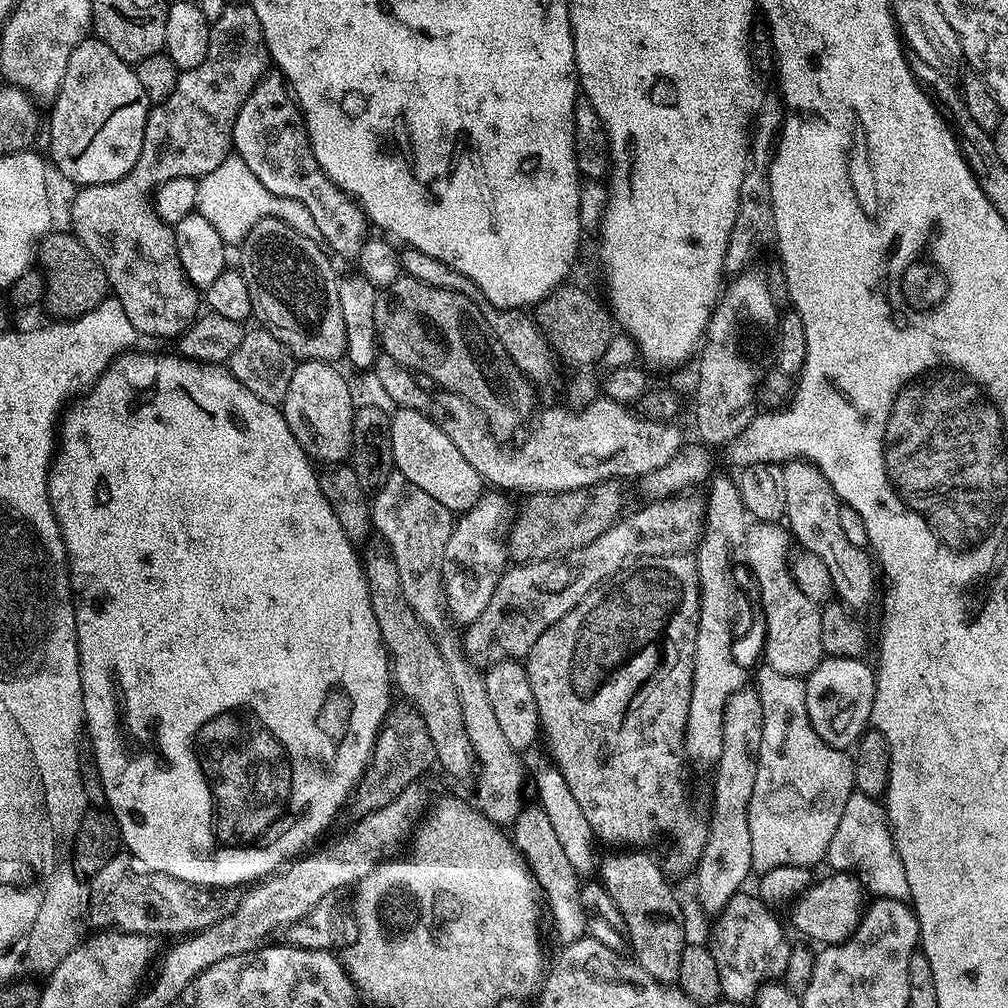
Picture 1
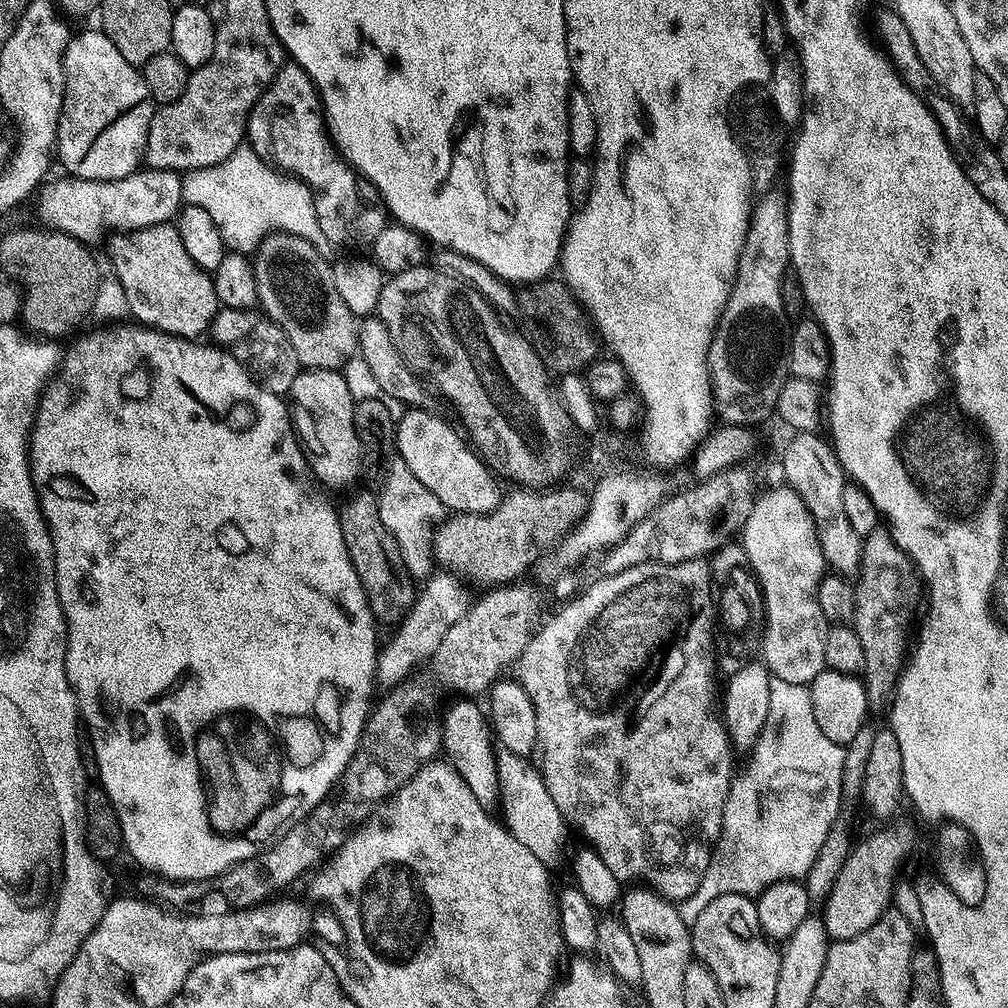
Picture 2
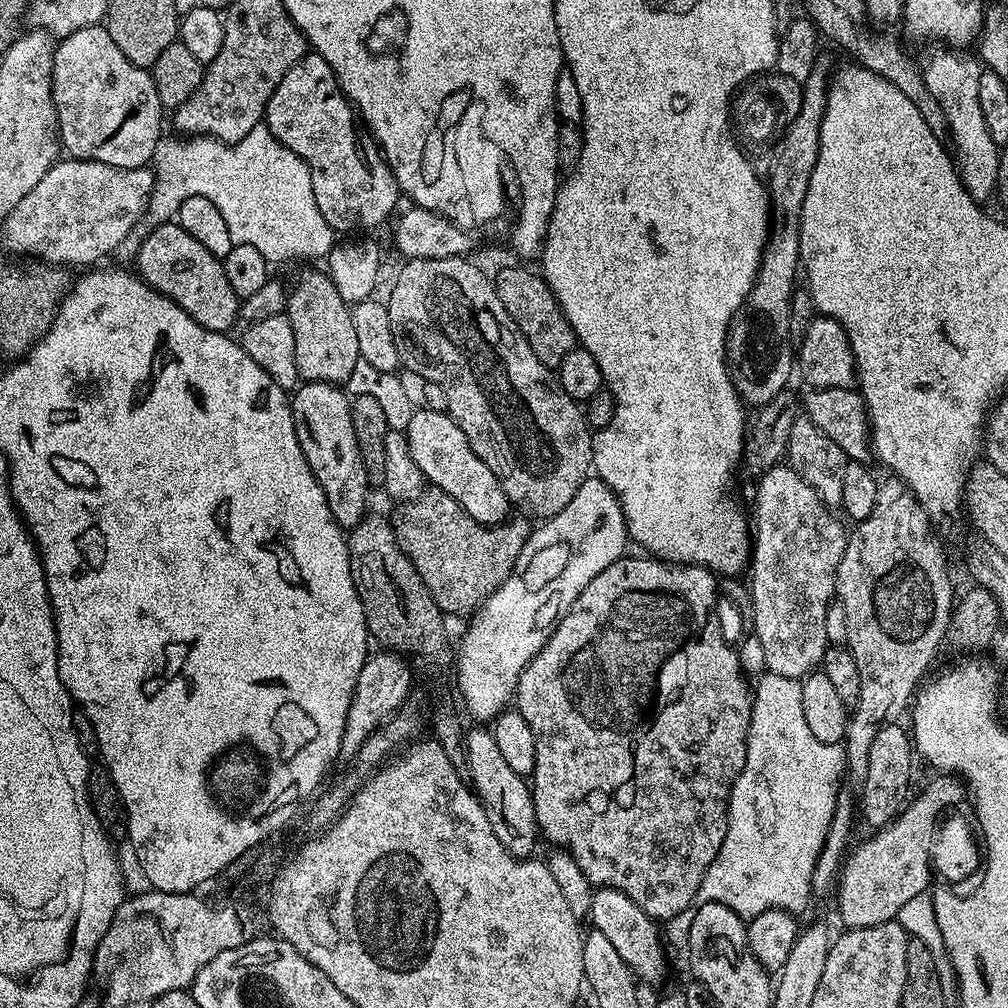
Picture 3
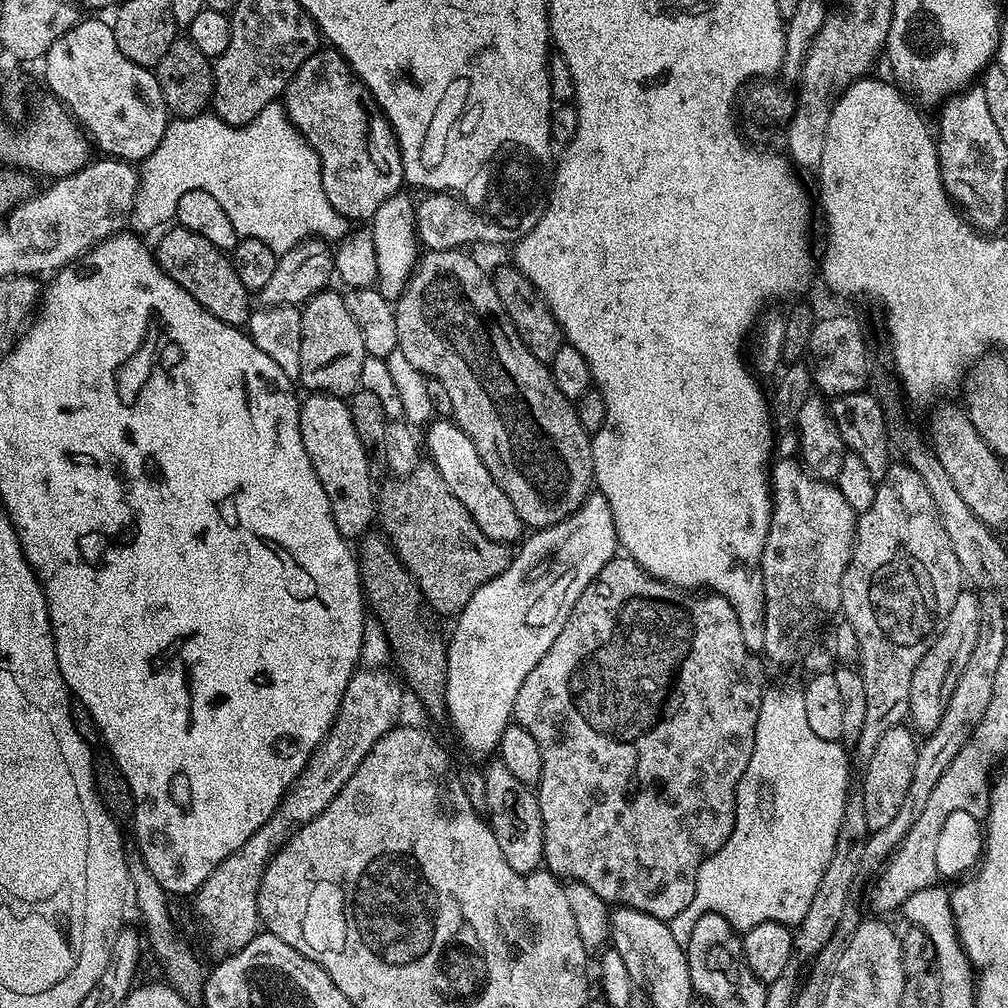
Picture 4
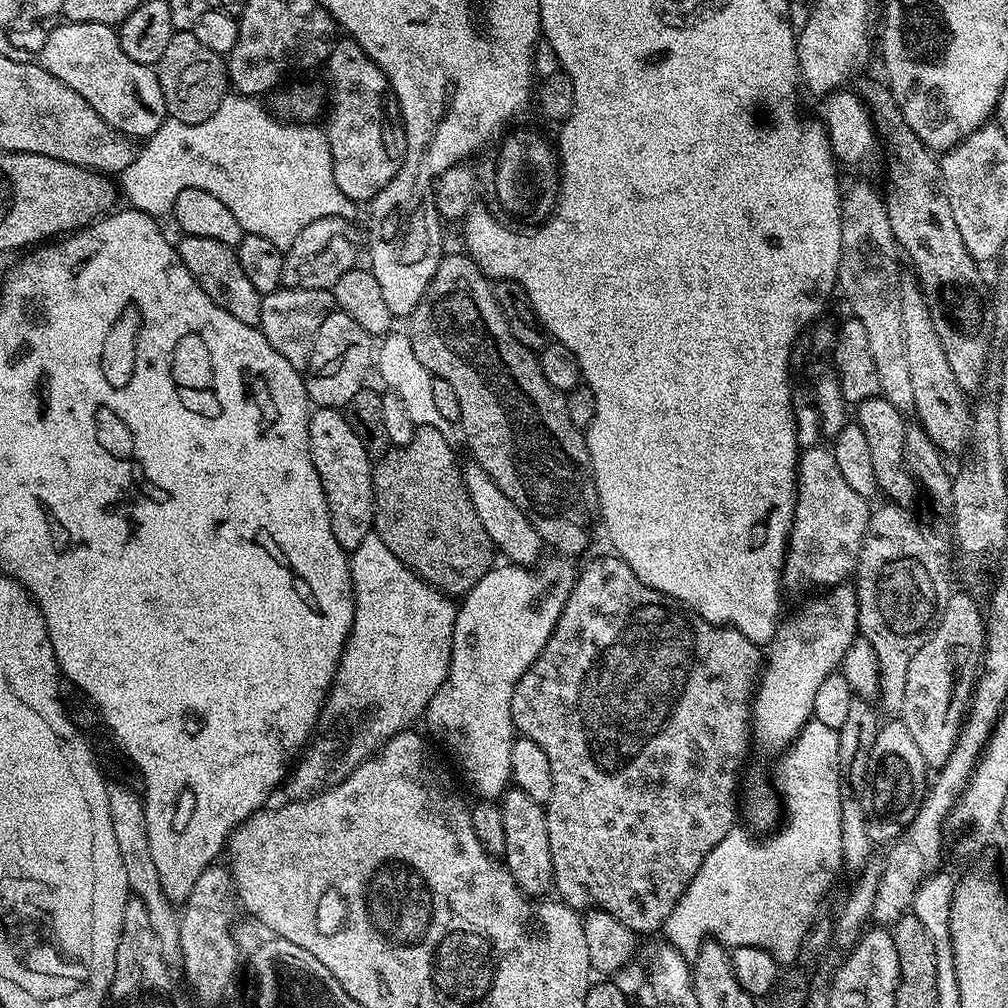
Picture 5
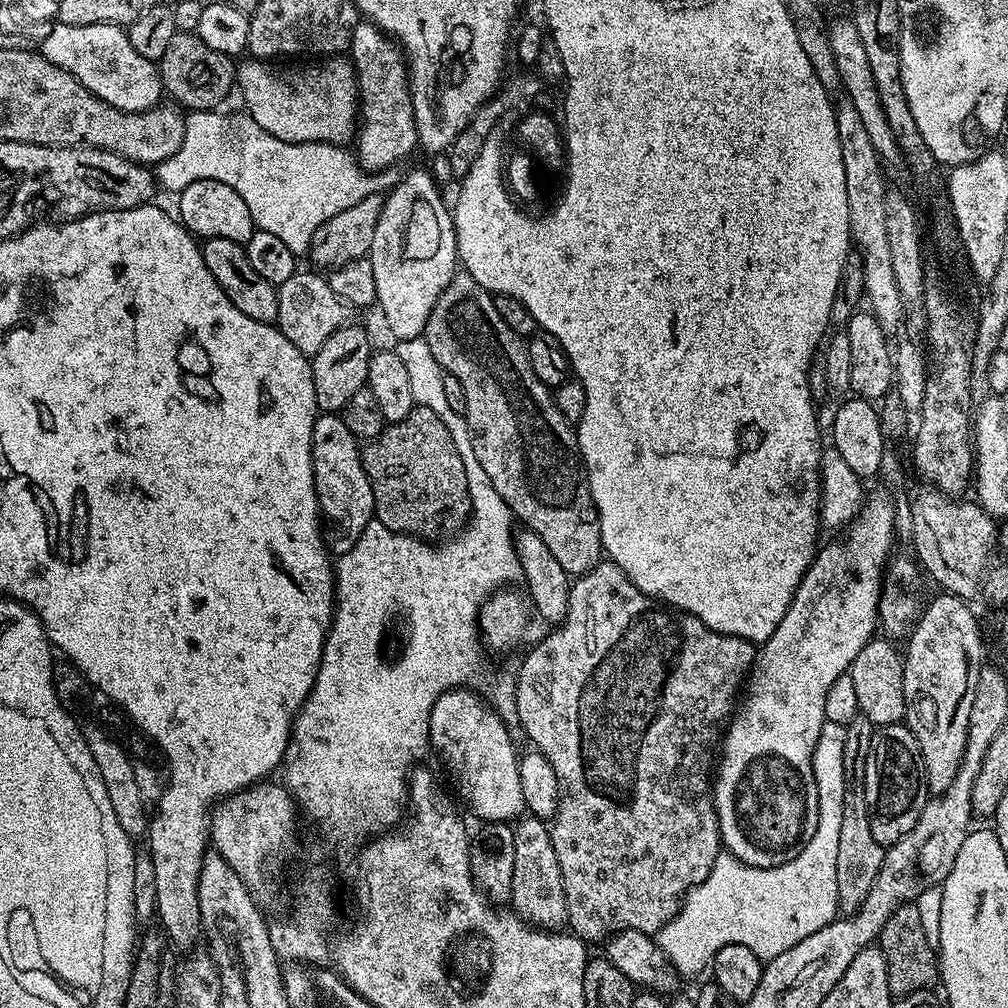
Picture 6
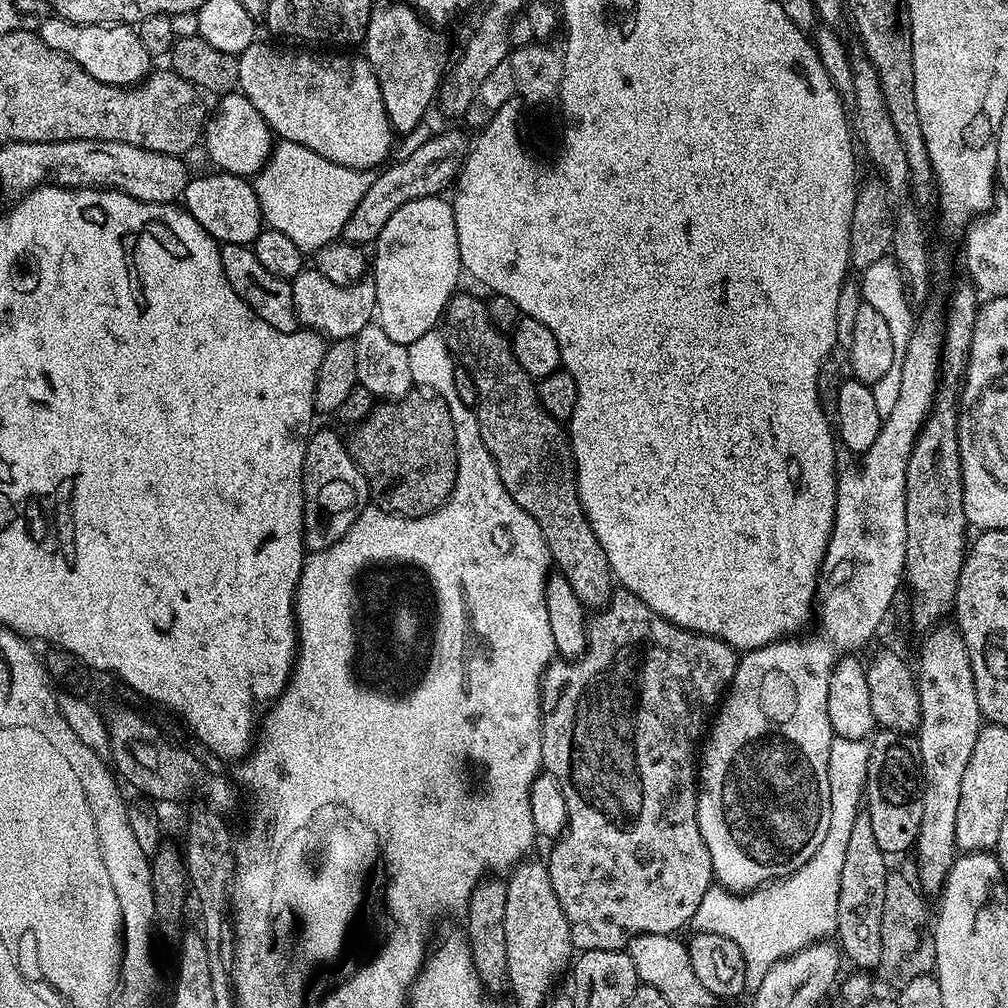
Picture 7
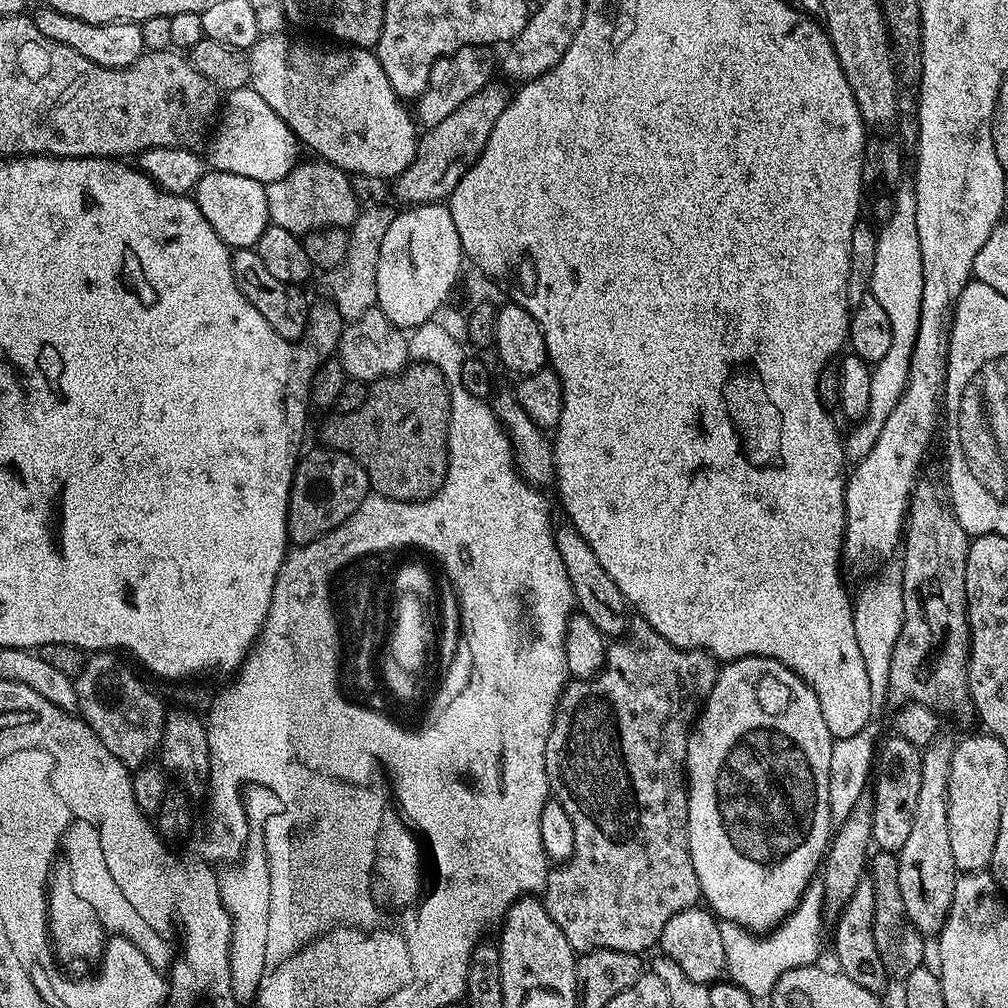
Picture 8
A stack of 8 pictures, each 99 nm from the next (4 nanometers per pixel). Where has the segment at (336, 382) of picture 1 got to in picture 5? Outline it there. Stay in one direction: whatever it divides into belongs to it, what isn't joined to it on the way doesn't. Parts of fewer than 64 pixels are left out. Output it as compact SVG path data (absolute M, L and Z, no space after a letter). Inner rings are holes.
M316 408L310 418L310 458L314 458L314 470L318 470L318 478L322 478L322 490L326 494L326 502L330 510L330 530L334 530L334 538L338 538L338 546L351 554L358 546L362 546L362 538L373 535L376 519L376 503L372 489L373 461L366 454L366 446L354 430L350 430L350 422L339 408Z

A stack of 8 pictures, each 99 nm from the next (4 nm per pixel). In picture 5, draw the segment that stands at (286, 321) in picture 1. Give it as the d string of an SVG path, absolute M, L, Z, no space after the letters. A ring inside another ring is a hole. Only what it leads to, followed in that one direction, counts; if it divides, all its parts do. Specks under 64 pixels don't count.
M333 310L318 326L318 334L312 339L312 349L308 355L308 366L302 382L308 391L309 401L316 408L339 408L358 394L369 383L368 371L374 368L374 340L354 318L346 313Z

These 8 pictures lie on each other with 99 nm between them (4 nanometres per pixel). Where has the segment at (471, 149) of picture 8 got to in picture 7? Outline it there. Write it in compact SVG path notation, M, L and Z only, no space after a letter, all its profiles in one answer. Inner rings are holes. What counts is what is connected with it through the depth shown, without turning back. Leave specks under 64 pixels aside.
M444 132L441 136L440 133L434 134L429 140L422 142L422 146L418 146L418 150L410 154L410 158L395 162L396 164L389 163L383 170L377 171L372 177L370 190L362 194L362 202L358 202L354 214L350 214L346 222L343 239L349 244L371 245L378 238L382 226L386 226L390 214L398 210L398 206L406 206L406 202L414 202L418 198L440 196L443 188L447 184L449 187L464 167L469 147L470 140L460 132Z

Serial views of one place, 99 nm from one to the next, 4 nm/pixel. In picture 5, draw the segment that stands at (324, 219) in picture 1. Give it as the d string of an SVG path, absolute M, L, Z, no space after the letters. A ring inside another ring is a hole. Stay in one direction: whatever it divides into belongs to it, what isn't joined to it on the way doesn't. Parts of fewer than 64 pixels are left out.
M350 38L337 39L328 49L326 67L332 83L326 131L334 162L334 180L346 198L370 202L395 178L408 156L400 108L388 87L386 74L382 74L358 42Z

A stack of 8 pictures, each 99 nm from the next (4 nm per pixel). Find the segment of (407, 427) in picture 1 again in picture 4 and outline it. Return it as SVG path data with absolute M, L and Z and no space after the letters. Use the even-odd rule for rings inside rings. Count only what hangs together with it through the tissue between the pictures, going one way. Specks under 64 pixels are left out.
M433 419L427 425L426 431L428 431L426 452L427 455L428 452L432 455L429 456L430 462L442 474L442 482L450 486L450 494L454 494L454 498L458 498L458 502L466 506L478 530L482 530L486 538L497 540L499 544L515 545L525 535L526 525L522 522L522 518L518 518L518 510L514 510L510 498L502 494L502 486L498 486L498 482L490 478L490 470L486 470L486 462L478 458L474 442L470 442L468 435L457 428L451 419Z

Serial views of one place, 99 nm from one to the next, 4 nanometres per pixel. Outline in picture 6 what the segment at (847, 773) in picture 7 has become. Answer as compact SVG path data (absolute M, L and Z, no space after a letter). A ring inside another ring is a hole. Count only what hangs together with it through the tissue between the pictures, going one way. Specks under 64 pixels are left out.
M825 723L812 755L812 769L820 799L818 830L792 860L773 868L744 864L731 852L721 851L712 872L697 888L688 891L680 912L655 933L654 939L673 968L681 973L700 972L711 965L722 946L737 944L754 950L761 962L778 958L782 950L798 946L814 930L837 919L838 833L844 813L844 743L847 727Z

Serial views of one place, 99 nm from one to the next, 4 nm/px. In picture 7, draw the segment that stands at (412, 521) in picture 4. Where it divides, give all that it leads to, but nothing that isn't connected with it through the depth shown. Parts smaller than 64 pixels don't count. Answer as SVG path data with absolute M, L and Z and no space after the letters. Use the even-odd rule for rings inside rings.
M413 390L400 400L377 403L372 413L349 432L348 453L362 470L375 507L395 516L428 516L447 504L456 485L456 439L450 410L441 396L431 390Z

